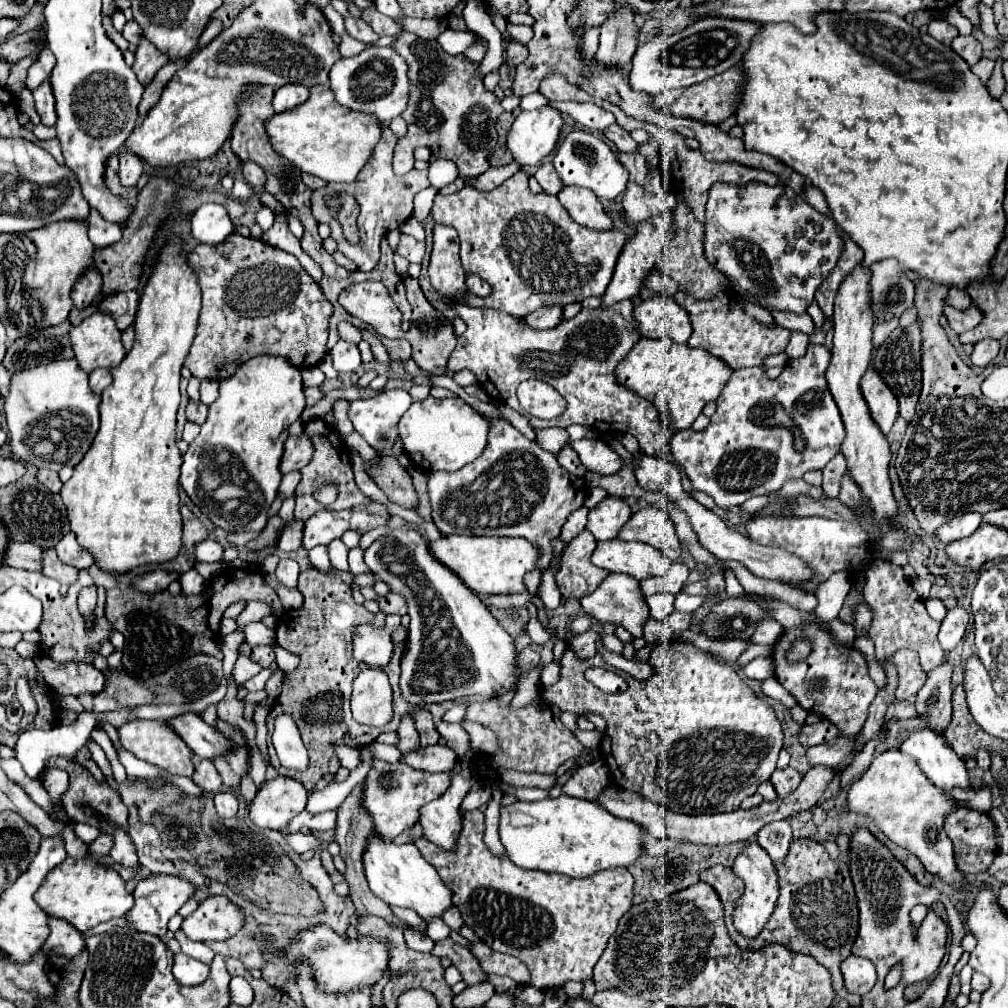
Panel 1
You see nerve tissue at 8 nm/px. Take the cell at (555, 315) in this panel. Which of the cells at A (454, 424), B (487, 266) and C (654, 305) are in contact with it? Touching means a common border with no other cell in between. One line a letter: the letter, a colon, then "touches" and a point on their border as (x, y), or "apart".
A: apart
B: touches (542, 307)
C: apart

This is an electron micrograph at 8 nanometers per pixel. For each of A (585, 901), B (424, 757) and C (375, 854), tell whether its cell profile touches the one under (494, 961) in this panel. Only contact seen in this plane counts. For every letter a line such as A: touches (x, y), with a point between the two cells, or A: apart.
A: touches (510, 955)
B: apart
C: apart

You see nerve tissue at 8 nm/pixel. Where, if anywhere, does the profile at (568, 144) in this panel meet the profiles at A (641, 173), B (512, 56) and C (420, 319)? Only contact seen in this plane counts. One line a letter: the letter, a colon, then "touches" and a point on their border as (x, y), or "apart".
A: touches (622, 165)
B: apart
C: apart

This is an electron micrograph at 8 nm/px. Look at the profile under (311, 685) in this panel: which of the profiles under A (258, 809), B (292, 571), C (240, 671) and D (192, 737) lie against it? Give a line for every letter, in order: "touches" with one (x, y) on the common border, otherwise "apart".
A: touches (302, 783)
B: touches (297, 579)
C: apart
D: apart

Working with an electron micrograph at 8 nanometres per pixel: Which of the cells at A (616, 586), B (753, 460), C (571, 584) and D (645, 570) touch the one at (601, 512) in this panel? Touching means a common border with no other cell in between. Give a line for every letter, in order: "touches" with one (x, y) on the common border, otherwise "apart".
A: apart
B: apart
C: touches (591, 534)
D: touches (607, 540)

